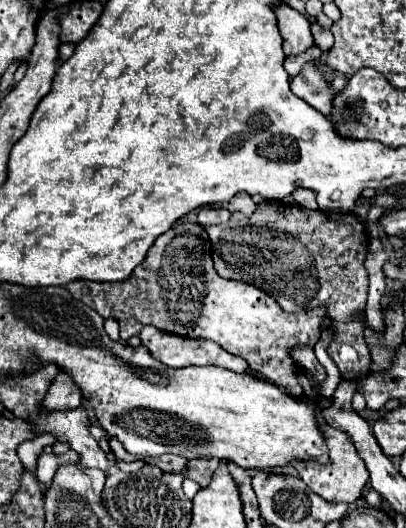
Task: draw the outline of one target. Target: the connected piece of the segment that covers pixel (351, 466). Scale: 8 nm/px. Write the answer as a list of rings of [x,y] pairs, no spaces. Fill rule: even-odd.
[[[320,424],[320,430],[324,434],[328,452],[317,459],[308,460],[308,462],[294,462],[294,468],[298,470],[300,478],[306,482],[306,486],[316,492],[318,496],[322,496],[326,502],[346,502],[352,504],[362,496],[362,490],[368,482],[368,470],[366,464],[362,462],[362,458],[358,456],[354,444],[350,442],[350,438],[346,434],[342,434],[342,430],[336,430],[328,424]],[[314,466],[328,466],[328,468],[314,468]]]

